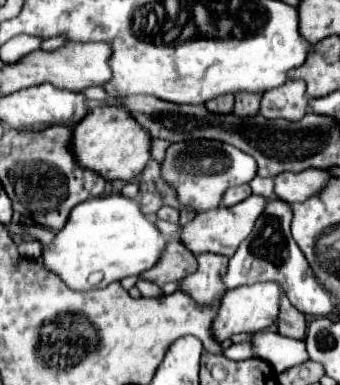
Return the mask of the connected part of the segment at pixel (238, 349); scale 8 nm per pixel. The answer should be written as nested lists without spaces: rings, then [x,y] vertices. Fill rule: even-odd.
[[[248,341],[232,344],[230,348],[226,348],[226,350],[224,350],[224,354],[226,354],[228,358],[232,358],[232,360],[246,360],[248,358],[252,358],[252,356],[256,356],[251,342]]]

